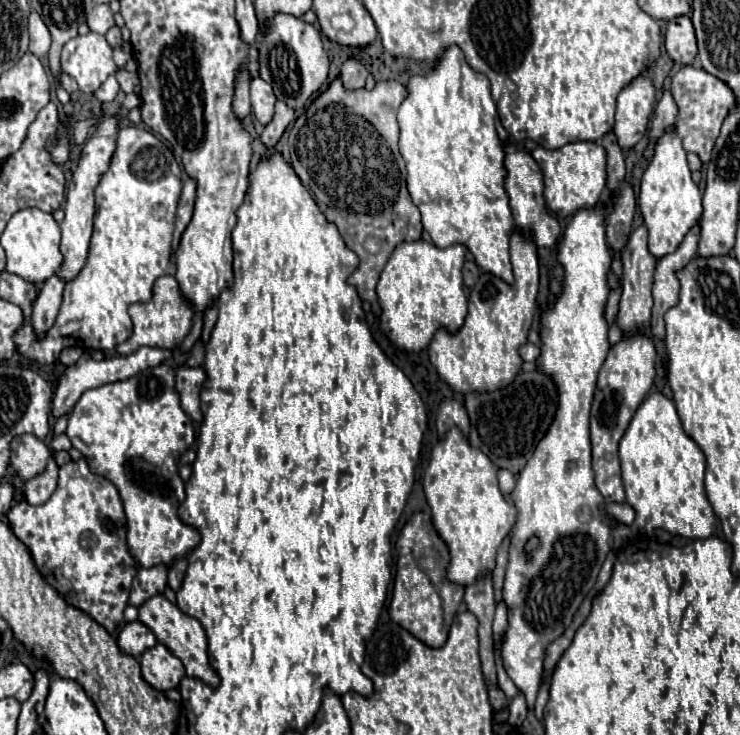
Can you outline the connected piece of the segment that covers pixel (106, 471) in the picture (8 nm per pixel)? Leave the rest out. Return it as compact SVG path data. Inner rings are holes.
M157 365L153 369L147 369L141 373L141 377L131 377L131 379L125 379L125 381L115 381L115 383L107 383L107 385L101 385L97 389L89 389L81 395L81 399L77 401L77 405L73 407L71 411L71 417L69 417L69 427L67 427L67 435L73 443L75 449L81 451L81 455L87 459L89 463L89 469L97 475L103 475L107 477L117 489L119 489L119 495L121 495L121 501L123 501L123 507L125 507L125 515L127 515L127 545L129 549L133 551L135 559L139 561L139 565L143 567L153 567L157 563L173 563L173 559L181 557L181 555L187 555L195 545L197 545L197 529L191 527L191 525L185 525L179 515L177 515L177 507L181 505L181 501L185 499L185 491L183 491L183 481L179 477L179 457L189 449L189 445L195 441L195 429L193 429L193 421L187 417L187 413L181 409L181 399L179 399L179 391L175 389L175 371L169 367L169 365Z

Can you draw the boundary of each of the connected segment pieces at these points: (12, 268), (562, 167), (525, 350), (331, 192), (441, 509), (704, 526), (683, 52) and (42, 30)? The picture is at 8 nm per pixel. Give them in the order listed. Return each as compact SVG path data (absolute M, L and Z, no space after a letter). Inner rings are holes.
M41 209L17 211L1 235L1 247L7 253L7 271L31 283L43 283L63 263L59 243L61 243L61 229L51 213L45 213Z
M577 141L553 151L537 147L531 151L531 157L543 171L545 201L555 217L571 217L579 209L593 209L601 201L605 189L605 149L599 143Z
M525 343L525 347L521 347L521 357L523 357L523 361L529 361L529 363L533 363L533 361L537 361L539 359L539 355L541 355L541 349L537 347L537 345L533 345L533 343Z
M337 77L325 93L321 93L309 109L299 115L295 121L291 133L289 133L289 153L291 153L291 167L295 169L297 177L303 181L307 191L313 195L315 203L323 211L325 219L329 223L335 223L341 237L345 239L347 247L353 249L359 255L359 267L349 277L349 283L357 287L359 297L363 301L369 301L373 307L373 313L379 315L381 307L377 301L377 279L393 253L393 249L401 243L413 243L421 239L423 225L419 209L413 205L407 187L405 187L405 161L397 149L399 141L399 125L397 125L397 109L407 97L407 89L399 81L379 81L373 91L361 89L361 91L345 91L341 85L341 79ZM369 237L375 237L381 241L381 247L377 253L369 253L365 249L365 241Z
M451 429L431 451L423 489L433 517L433 527L449 549L451 559L447 565L447 579L461 587L469 587L485 573L493 573L497 549L517 523L517 509L501 495L497 485L497 467L493 467L491 459L469 447L461 431Z
M663 393L649 395L637 413L633 415L621 443L619 443L619 459L621 459L621 477L627 493L627 503L635 509L635 521L631 529L639 533L649 533L655 529L667 529L673 535L681 535L687 539L705 539L717 535L717 517L705 495L705 455L701 447L685 433L681 419L677 415L675 403L667 399Z
M683 15L669 21L667 33L665 33L665 49L675 63L691 65L695 61L697 41L695 41L695 31L689 17Z
M31 11L29 15L29 51L37 57L45 57L47 51L49 51L49 45L51 45L51 35L49 35L49 29L45 27L43 19Z

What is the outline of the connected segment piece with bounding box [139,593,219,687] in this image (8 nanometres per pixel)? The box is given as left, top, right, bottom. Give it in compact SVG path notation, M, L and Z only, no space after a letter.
M155 595L151 599L147 599L141 607L139 607L139 621L145 623L157 637L159 643L165 643L165 647L169 647L169 651L173 651L173 655L177 655L183 665L185 665L185 671L189 677L197 677L205 683L209 683L211 687L217 687L219 679L217 679L217 673L209 667L209 655L207 655L207 639L205 639L205 633L203 633L203 627L201 623L183 613L175 603L171 603L165 595Z

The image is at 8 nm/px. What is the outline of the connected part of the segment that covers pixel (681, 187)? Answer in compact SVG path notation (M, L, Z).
M669 127L665 135L657 141L655 155L647 171L643 173L639 209L643 215L643 223L649 231L649 253L655 259L673 253L683 243L691 227L695 227L703 215L701 191L691 179L691 171L685 159L685 149L681 145L681 139L677 139L677 135L673 133L673 127Z

